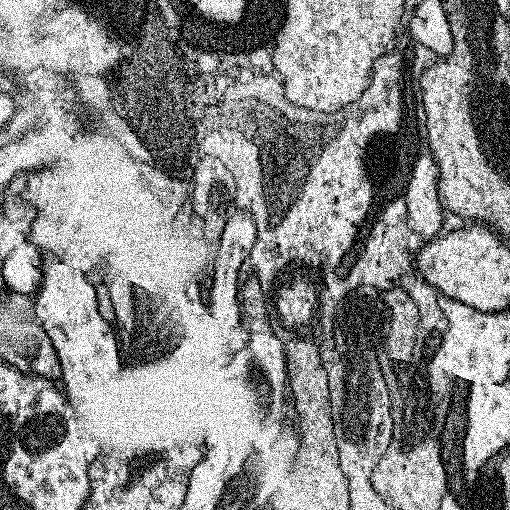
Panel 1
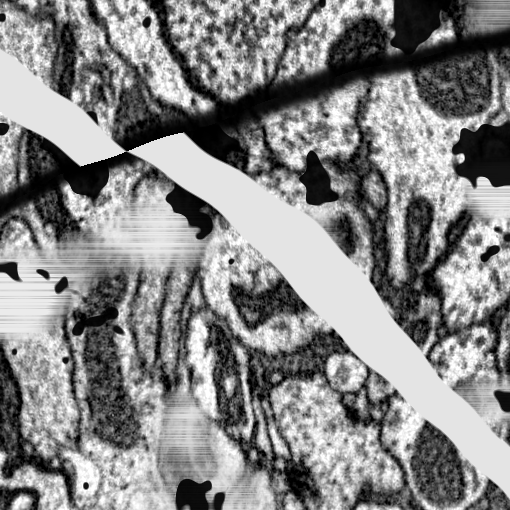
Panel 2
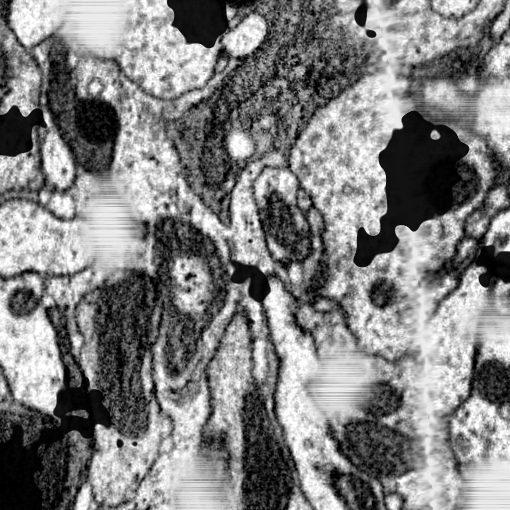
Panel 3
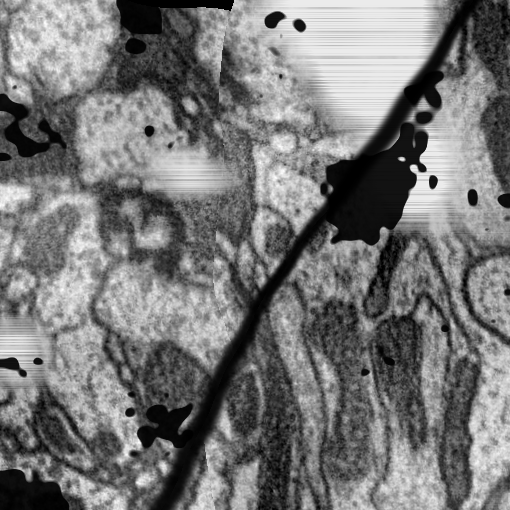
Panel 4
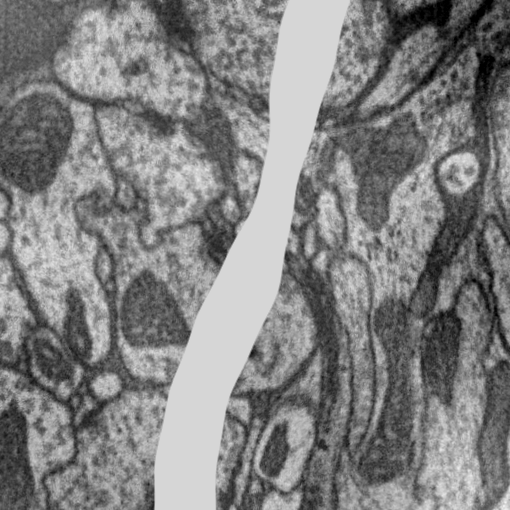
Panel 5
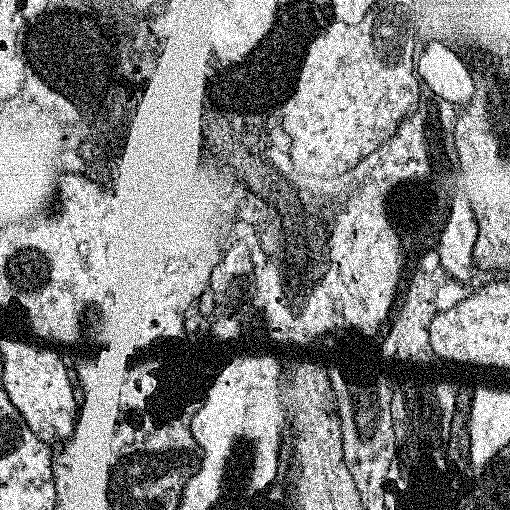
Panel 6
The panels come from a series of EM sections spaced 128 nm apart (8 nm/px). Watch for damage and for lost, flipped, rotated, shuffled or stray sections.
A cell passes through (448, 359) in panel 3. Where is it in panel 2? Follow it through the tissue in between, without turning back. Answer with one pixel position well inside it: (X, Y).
(439, 81)

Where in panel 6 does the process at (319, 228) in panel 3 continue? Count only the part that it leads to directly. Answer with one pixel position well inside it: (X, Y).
(193, 318)

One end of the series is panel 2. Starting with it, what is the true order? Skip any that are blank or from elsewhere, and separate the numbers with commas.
2, 5, 4, 1, 6, 3

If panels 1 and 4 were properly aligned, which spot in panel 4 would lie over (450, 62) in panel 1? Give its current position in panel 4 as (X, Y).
(469, 86)

